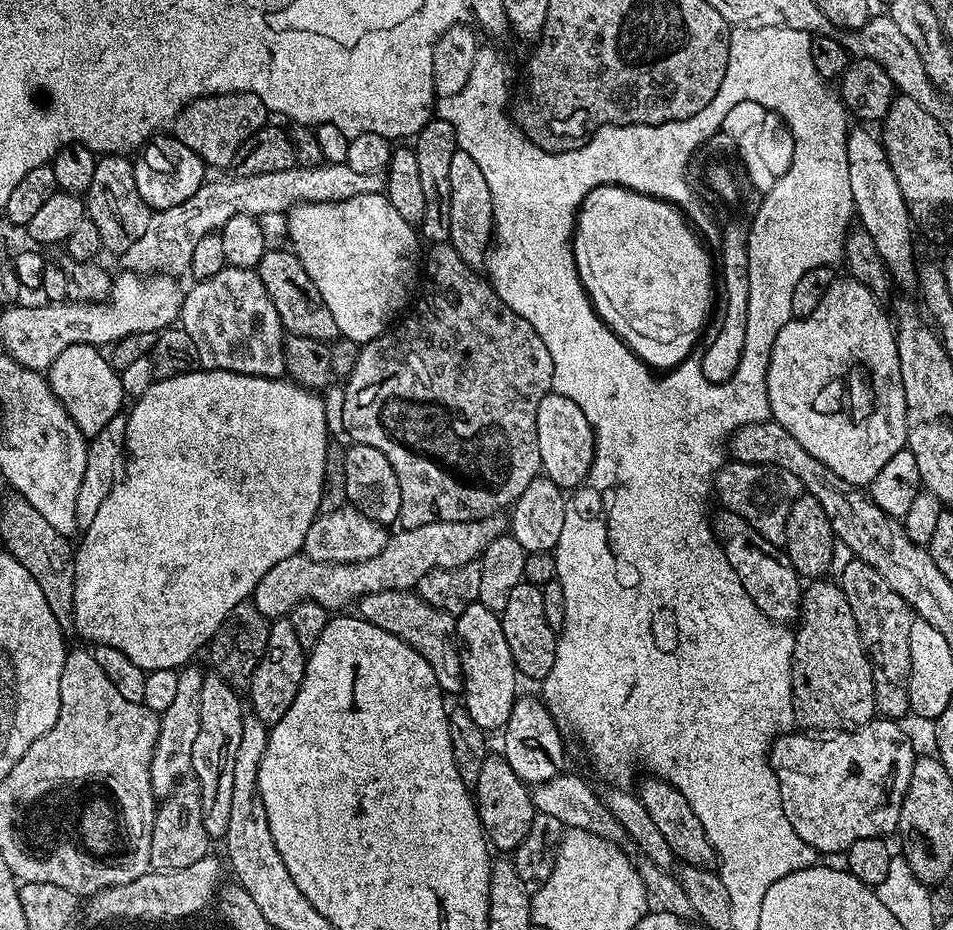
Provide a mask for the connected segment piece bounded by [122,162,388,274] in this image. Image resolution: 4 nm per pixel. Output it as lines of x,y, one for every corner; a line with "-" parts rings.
325,162
313,168
299,166
290,170
278,170
274,174
232,176
228,180
209,179
186,202
170,206
170,210
153,211
146,234
122,254
123,267
137,274
182,274
188,272
194,246
211,232
219,232
238,214
259,218
275,211
287,213
295,204
314,202
346,202
346,198
358,198
358,194
381,194
388,187
388,177
383,171
361,174
350,170
346,162

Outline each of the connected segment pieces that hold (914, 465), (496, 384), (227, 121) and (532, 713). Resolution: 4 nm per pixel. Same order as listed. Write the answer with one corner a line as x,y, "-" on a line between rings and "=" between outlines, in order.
833,279
830,290
826,290
826,298
822,298
822,302
818,302
814,314
787,320
782,326
782,330
778,330
778,338
774,338
774,346
770,350
770,362
766,370
766,394
770,398
771,419
784,427
790,434
794,434
794,439
801,444
802,450
806,450
806,454
814,454
814,458
818,458
818,462
822,462
822,466
834,470
834,474
838,474
838,478
857,486
868,486
873,479
872,488
870,487
872,500
886,514
903,518
906,510
910,510
914,498
921,492
922,485
918,474
918,462
912,451
906,446
908,443
906,394
902,390
902,370
898,366
898,346
896,345
894,324
889,313
887,316
880,309
883,308
881,301
876,299
876,295
870,289
862,286
862,282
857,280
843,279
=
451,243
437,244
429,249
422,260
424,293
421,294
420,301
419,296
415,301
416,309
414,304
411,311
395,327
361,347
358,362
354,362
354,370
346,377
345,384
348,385
344,388
344,405
340,408
340,420
348,431
349,441
352,444
365,444
374,446
374,450
382,450
390,466
394,466
398,490
402,494
398,521
401,529
417,528
434,522
470,522
511,509
522,490
526,490
526,486
530,486
530,482
541,475
538,454
538,402
542,402
542,398
546,398
546,394
553,391
554,362
550,362
550,350
546,350
546,342
538,338
534,326
530,326
526,318
514,314
514,310
510,310
510,306
506,306
502,298
498,298
491,283
477,269
462,262
458,250
454,250
=
229,92
222,96
192,100
176,115
170,125
170,132
171,135
178,138
178,142
182,142
182,146
190,146
190,150
194,150
194,154
198,154
198,158
202,158
205,165
212,167
213,164
216,168
227,169
231,165
238,146
242,146
242,142
246,142
246,138
250,138
250,134
254,134
259,128
264,127
269,120
268,108
253,92
=
517,695
514,710
510,710
510,718
502,730
502,755
506,762
510,762
510,770
514,770
514,774
518,774
518,778
529,786
548,782
566,768
564,736
556,725
557,717
554,714
552,717
549,705
539,695
536,696

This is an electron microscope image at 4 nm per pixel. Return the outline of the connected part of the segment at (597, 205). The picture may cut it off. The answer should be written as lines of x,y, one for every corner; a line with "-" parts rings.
611,184
590,190
576,217
572,249
580,281
592,299
593,308
600,321
653,370
671,370
683,365
699,342
700,331
712,312
714,260
700,245
701,237
688,227
689,221
673,205

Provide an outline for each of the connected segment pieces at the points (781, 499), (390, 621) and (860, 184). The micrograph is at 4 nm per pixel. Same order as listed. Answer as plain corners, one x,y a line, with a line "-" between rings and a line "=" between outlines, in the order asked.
725,463
716,471
714,477
714,496
720,499
727,511
738,514
766,542
783,545
786,538
786,518
790,518
790,506
802,494
798,478
790,474
790,470
775,468
772,464
=
395,588
382,590
378,594
366,594
358,601
358,615
365,624
373,624
388,632
397,640
404,640
408,647
418,650
426,662
430,662
430,670
434,670
434,678
438,678
438,686
446,694
463,693
464,671
460,661
460,650
455,641
456,616
446,610
438,610
430,606
415,591
=
851,127
847,138
847,165
851,197
855,204
854,214
861,229
873,239
893,281
898,286
900,284
913,289
917,285
918,261
916,262
912,216
902,198
881,139
864,128
867,127

